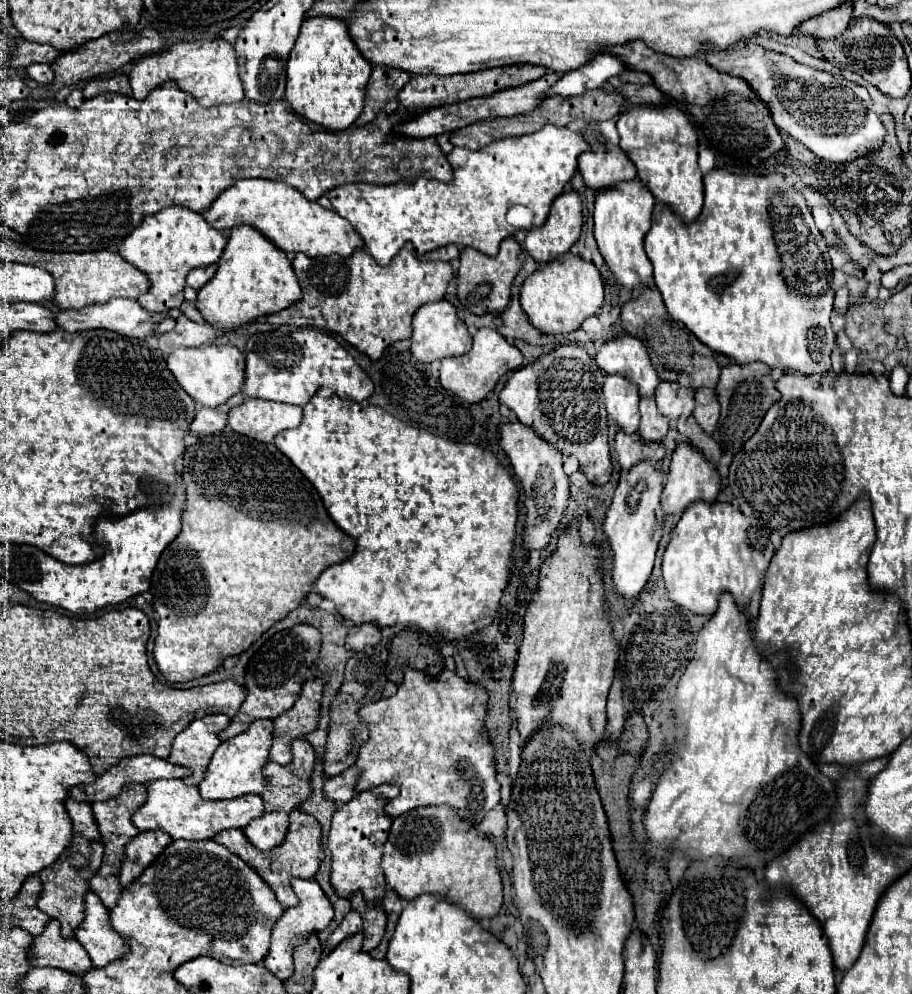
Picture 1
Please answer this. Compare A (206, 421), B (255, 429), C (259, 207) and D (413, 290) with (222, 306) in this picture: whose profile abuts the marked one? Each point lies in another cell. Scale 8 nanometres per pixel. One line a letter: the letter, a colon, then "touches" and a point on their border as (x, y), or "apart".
A: apart
B: apart
C: touches (262, 234)
D: touches (300, 288)

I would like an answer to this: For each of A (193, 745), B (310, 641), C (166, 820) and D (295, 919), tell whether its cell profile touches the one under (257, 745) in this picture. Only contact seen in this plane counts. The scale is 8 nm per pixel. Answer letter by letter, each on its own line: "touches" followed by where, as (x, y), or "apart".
A: touches (208, 763)
B: touches (246, 727)
C: touches (224, 798)
D: apart

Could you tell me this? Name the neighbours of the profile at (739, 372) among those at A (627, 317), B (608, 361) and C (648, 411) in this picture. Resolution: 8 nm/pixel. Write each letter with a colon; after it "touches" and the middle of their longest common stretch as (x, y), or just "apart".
A: touches (718, 378)
B: apart
C: apart

